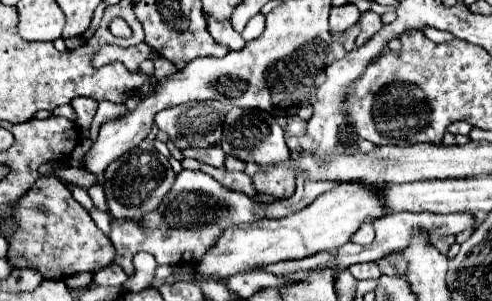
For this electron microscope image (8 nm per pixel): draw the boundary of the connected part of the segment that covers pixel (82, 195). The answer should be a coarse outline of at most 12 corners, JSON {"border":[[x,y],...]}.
{"border":[[72,185],[70,191],[80,205],[92,209],[92,199],[84,187]]}

